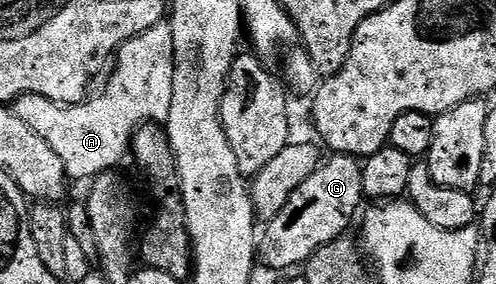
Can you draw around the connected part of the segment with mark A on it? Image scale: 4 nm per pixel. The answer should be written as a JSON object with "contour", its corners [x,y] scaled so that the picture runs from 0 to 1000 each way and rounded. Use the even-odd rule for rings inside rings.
{"contour":[[[329,77],[306,92],[306,106],[290,106],[290,120],[282,120],[274,134],[266,134],[258,151],[248,155],[234,187],[234,208],[226,225],[226,250],[220,257],[222,285],[214,296],[214,313],[196,338],[196,331],[183,335],[179,349],[161,366],[115,366],[105,359],[97,345],[87,338],[75,338],[75,331],[56,331],[34,356],[32,380],[38,398],[48,401],[52,440],[65,458],[73,458],[73,472],[81,472],[81,486],[89,486],[89,500],[97,500],[97,514],[105,514],[105,528],[113,528],[113,542],[129,570],[133,588],[135,623],[147,627],[149,620],[157,634],[175,634],[175,641],[188,637],[192,627],[220,609],[230,599],[230,588],[244,570],[246,560],[256,560],[258,539],[266,521],[266,496],[270,468],[278,461],[280,447],[288,437],[308,437],[313,430],[333,430],[339,415],[339,401],[347,387],[347,261],[351,257],[351,165],[347,162],[347,106],[341,81]]]}

